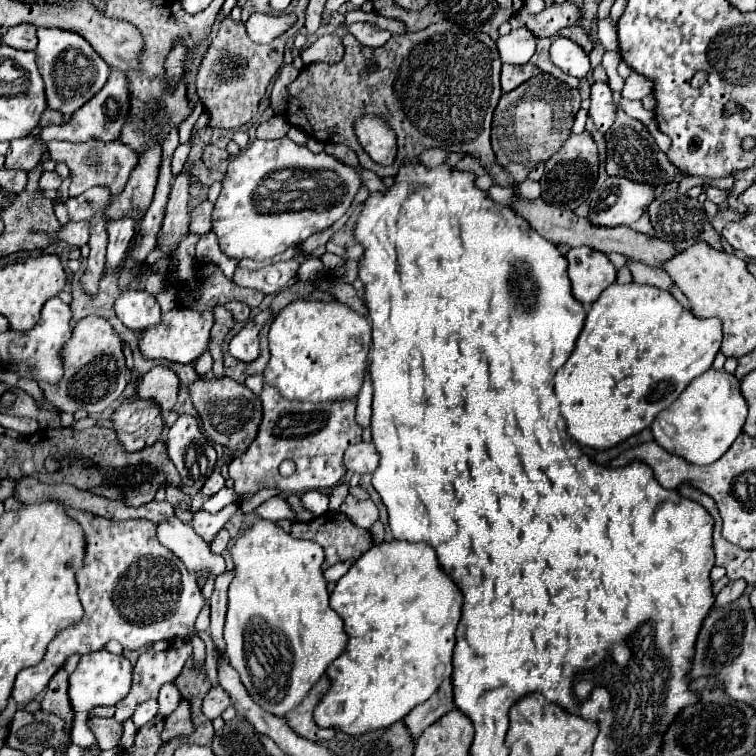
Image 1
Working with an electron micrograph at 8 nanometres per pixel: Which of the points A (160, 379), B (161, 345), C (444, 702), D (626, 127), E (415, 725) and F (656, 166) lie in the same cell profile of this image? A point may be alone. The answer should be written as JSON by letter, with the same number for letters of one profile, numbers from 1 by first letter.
{"A":1,"B":2,"C":3,"D":4,"E":3,"F":4}

